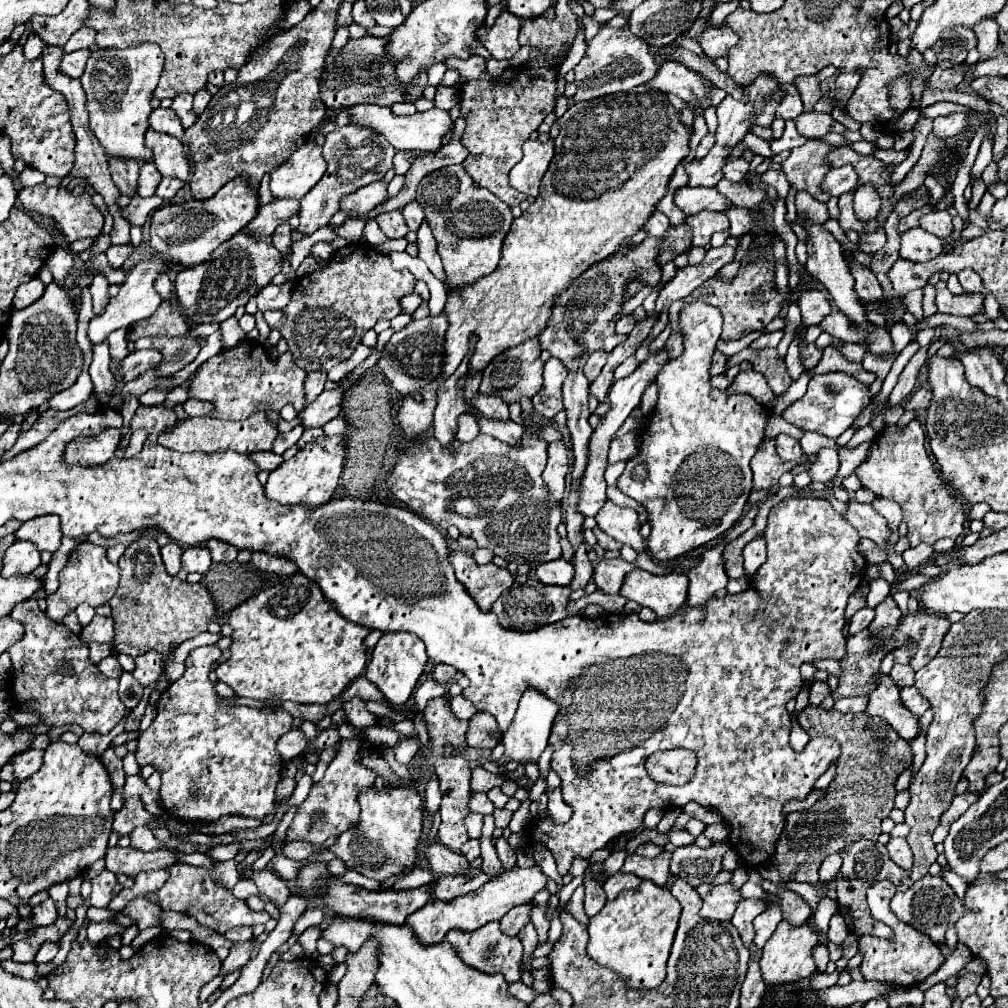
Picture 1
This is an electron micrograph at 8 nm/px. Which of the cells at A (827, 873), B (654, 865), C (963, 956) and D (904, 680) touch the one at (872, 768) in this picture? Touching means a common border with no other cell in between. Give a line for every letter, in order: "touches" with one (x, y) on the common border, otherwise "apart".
A: touches (822, 862)
B: apart
C: apart
D: apart

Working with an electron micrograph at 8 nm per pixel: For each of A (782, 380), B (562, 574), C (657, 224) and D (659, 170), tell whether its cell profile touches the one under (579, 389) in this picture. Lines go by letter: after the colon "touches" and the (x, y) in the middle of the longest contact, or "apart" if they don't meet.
A: apart
B: touches (573, 572)
C: touches (653, 236)
D: touches (571, 284)

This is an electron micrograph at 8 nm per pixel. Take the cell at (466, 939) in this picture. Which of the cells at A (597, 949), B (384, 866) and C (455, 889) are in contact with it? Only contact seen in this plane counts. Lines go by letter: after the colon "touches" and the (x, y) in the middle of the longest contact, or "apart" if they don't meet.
A: apart
B: apart
C: apart

